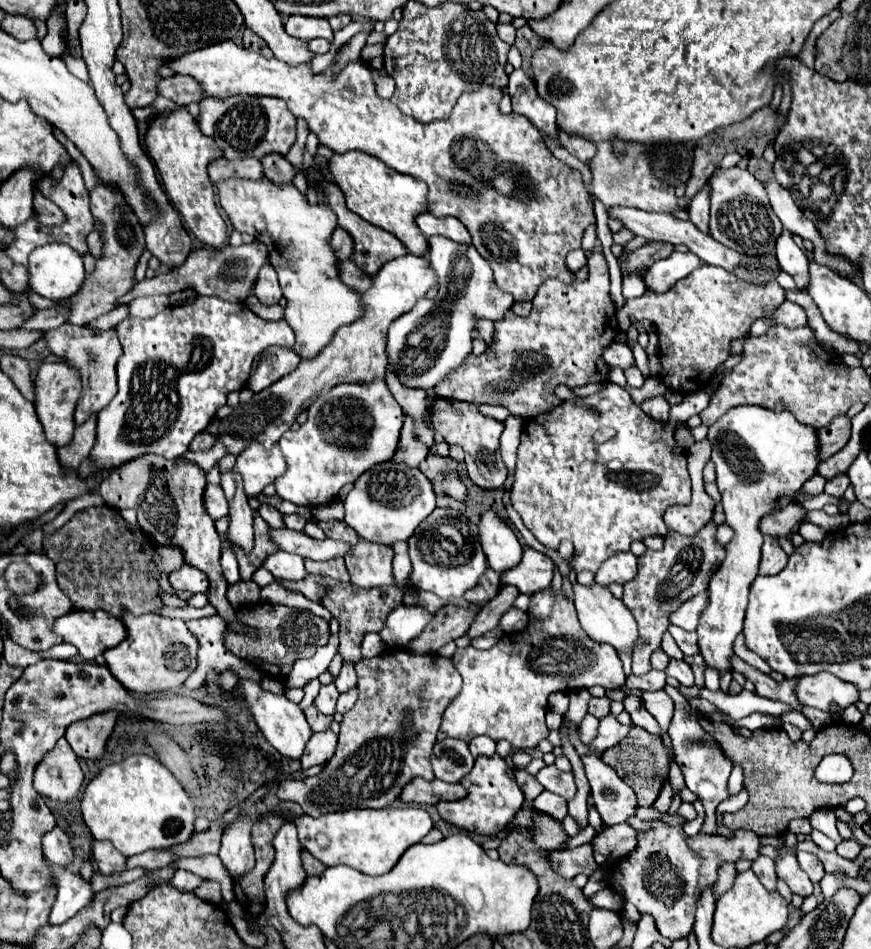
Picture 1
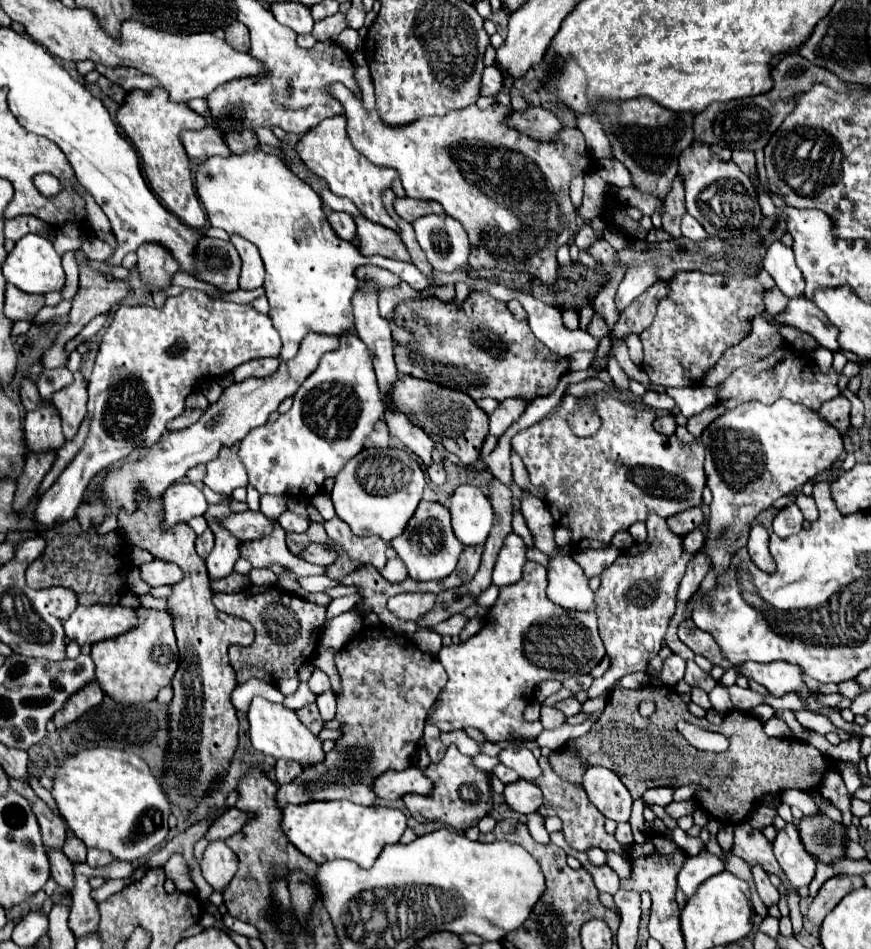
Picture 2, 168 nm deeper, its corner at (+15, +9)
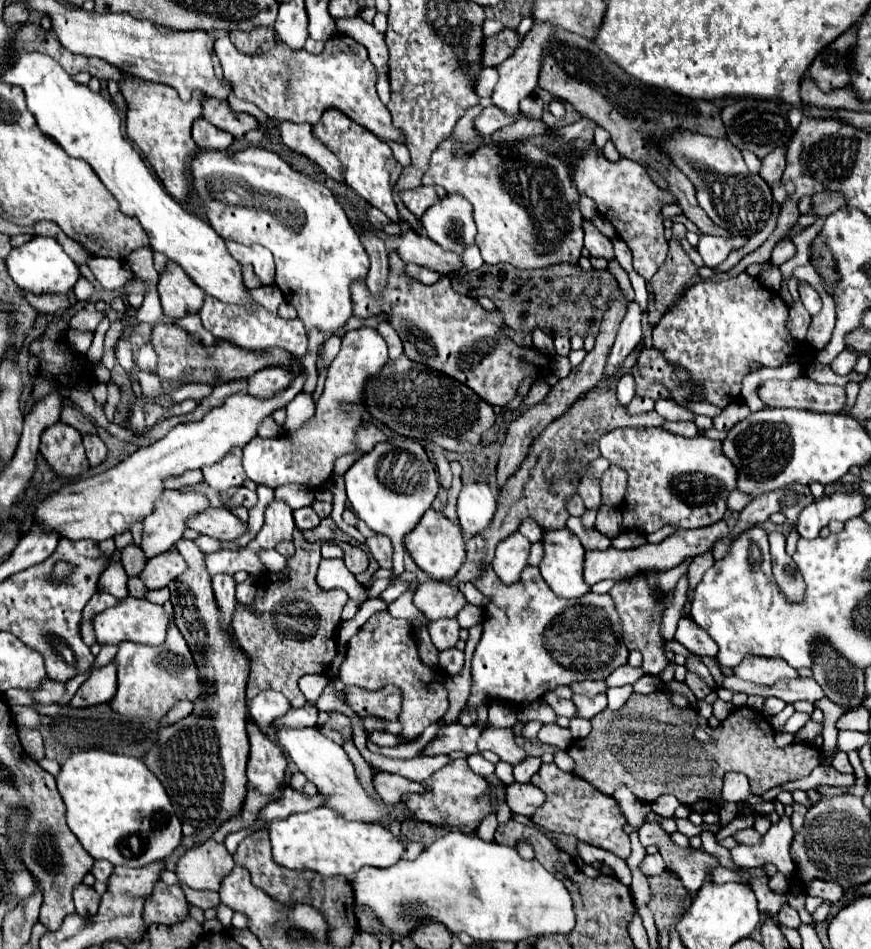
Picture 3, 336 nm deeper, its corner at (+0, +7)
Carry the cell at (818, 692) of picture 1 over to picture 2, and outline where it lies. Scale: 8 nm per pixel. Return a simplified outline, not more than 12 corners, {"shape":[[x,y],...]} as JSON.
{"shape":[[746,661],[738,673],[774,697],[802,685],[802,669],[786,661]]}

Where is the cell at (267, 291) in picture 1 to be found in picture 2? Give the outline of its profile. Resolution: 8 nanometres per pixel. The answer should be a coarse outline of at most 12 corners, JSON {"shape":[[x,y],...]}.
{"shape":[[232,235],[240,253],[240,289],[264,283],[264,265],[256,245]]}

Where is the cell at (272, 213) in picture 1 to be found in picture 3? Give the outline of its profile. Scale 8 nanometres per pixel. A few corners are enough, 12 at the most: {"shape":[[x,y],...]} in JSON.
{"shape":[[263,147],[199,153],[223,237],[263,245],[305,329],[335,335],[369,257],[333,193]]}

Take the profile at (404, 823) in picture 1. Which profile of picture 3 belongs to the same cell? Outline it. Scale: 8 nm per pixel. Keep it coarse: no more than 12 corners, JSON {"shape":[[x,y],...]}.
{"shape":[[327,805],[273,821],[273,859],[351,877],[407,849],[377,823]]}

